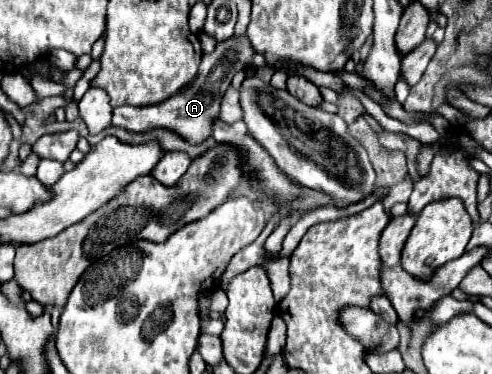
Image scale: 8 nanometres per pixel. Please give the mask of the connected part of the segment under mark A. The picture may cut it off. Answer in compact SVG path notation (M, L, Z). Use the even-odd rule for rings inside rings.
M245 34L243 36L233 36L229 42L217 42L211 56L203 58L203 62L199 66L199 72L197 72L197 78L189 86L185 86L183 90L179 90L177 94L157 105L116 107L112 113L111 124L113 126L123 126L123 128L133 130L133 132L143 132L143 130L149 130L149 128L163 126L163 128L175 130L185 140L189 140L193 144L199 144L199 142L203 142L205 138L211 136L211 124L219 114L219 102L221 102L225 90L229 88L231 78L235 76L235 72L245 70L247 64L253 60L253 56L255 56L255 50L253 50L253 46L249 46L249 38L245 38Z

